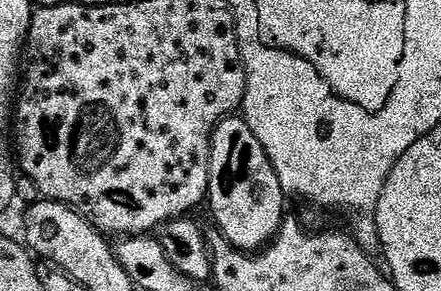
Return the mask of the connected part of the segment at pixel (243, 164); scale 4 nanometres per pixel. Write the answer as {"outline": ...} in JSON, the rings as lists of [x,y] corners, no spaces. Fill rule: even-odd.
{"outline":[[[234,114],[228,116],[226,120],[220,120],[213,131],[213,145],[211,146],[211,158],[209,159],[209,195],[207,197],[207,208],[213,211],[213,220],[216,231],[227,238],[227,242],[231,242],[240,250],[240,252],[255,253],[260,252],[274,236],[277,235],[281,228],[281,221],[286,219],[285,200],[287,201],[287,193],[283,190],[283,186],[279,182],[279,174],[275,174],[275,166],[271,166],[271,158],[267,158],[267,150],[263,150],[263,146],[259,142],[259,138],[255,138],[255,130],[251,130],[251,126],[240,115]]]}

